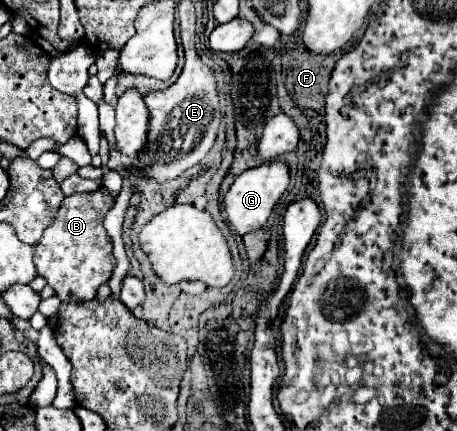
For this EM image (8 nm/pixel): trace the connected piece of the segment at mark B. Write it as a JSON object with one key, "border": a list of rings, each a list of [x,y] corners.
{"border":[[[106,188],[66,196],[56,218],[34,246],[36,272],[48,282],[48,286],[62,302],[88,302],[96,296],[98,288],[110,280],[114,256],[102,220],[112,206],[114,198],[108,194]]]}

